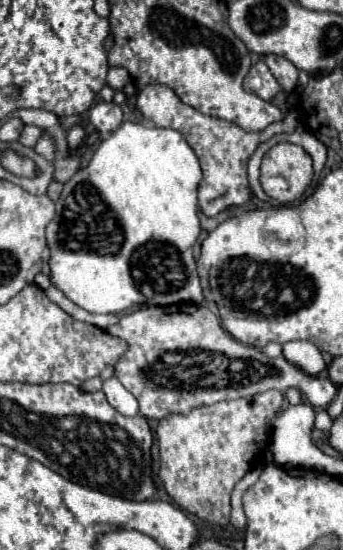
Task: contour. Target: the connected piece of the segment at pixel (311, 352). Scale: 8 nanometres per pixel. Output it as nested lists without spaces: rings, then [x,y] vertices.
[[[306,340],[286,342],[282,346],[282,352],[284,352],[284,358],[288,362],[324,362],[320,350]]]

